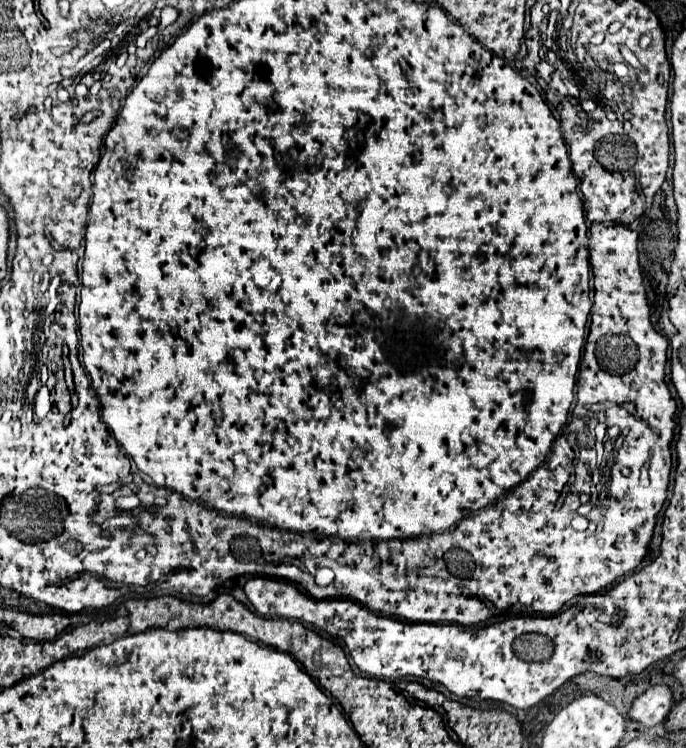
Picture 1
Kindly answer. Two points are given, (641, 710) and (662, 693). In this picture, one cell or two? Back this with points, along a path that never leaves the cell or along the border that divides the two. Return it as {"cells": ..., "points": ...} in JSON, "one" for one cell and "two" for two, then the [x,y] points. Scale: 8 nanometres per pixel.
{"cells":"one","points":[[652,704]]}

